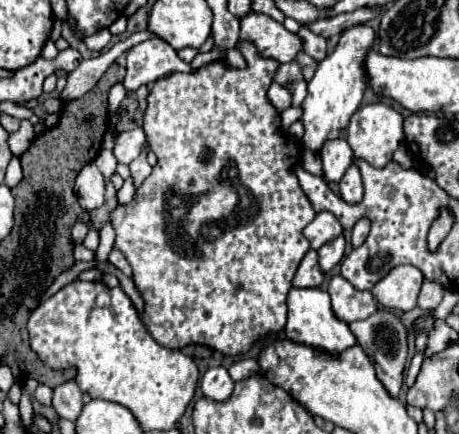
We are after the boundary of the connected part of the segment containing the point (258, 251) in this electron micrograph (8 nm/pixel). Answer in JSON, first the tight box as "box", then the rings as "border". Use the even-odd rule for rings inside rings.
{"box":[109,42,316,356],"border":[[[248,42],[238,44],[236,48],[240,48],[242,56],[248,62],[244,70],[224,68],[222,62],[210,62],[192,74],[176,72],[154,82],[144,112],[144,132],[150,150],[158,156],[158,164],[152,168],[152,174],[140,184],[140,188],[134,194],[134,200],[126,204],[128,208],[118,204],[109,214],[109,220],[116,232],[114,247],[130,262],[134,286],[144,300],[144,312],[140,314],[140,320],[144,322],[144,328],[152,334],[152,338],[156,338],[156,342],[160,342],[160,346],[164,348],[184,348],[188,344],[200,344],[218,350],[224,356],[238,356],[246,354],[256,340],[282,332],[286,326],[286,294],[292,288],[292,278],[300,260],[310,250],[310,242],[304,238],[302,230],[306,224],[312,222],[316,212],[308,202],[306,194],[302,192],[298,178],[292,172],[292,168],[300,160],[302,148],[292,136],[280,134],[280,112],[266,98],[266,90],[272,84],[272,76],[278,68],[278,62],[270,58],[260,58],[256,54],[256,48]]]}

